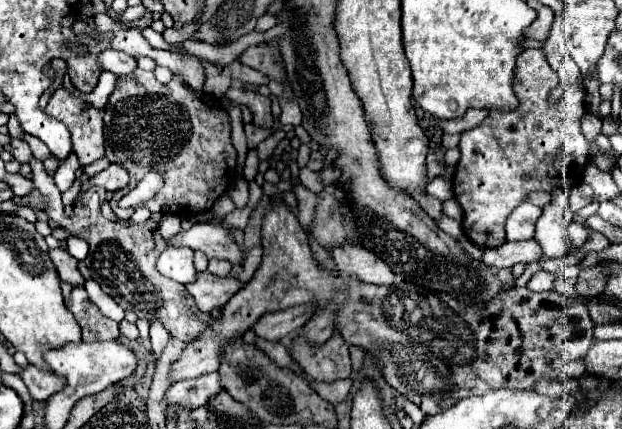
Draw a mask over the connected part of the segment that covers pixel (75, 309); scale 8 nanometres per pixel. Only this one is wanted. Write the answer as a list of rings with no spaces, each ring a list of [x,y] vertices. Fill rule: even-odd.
[[[72,288],[72,294],[66,298],[66,308],[76,316],[76,322],[82,328],[84,342],[98,340],[116,340],[118,322],[106,318],[90,300],[84,288]]]

